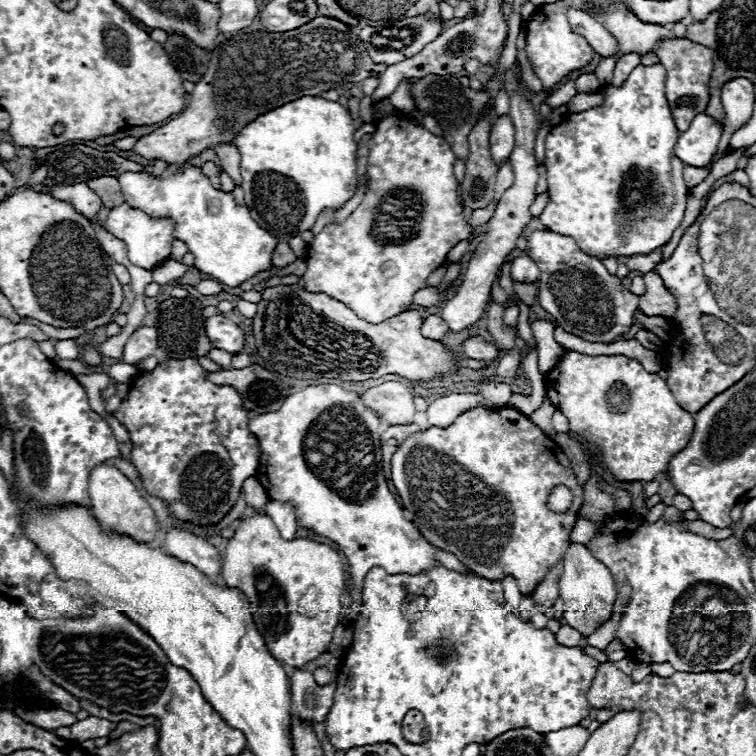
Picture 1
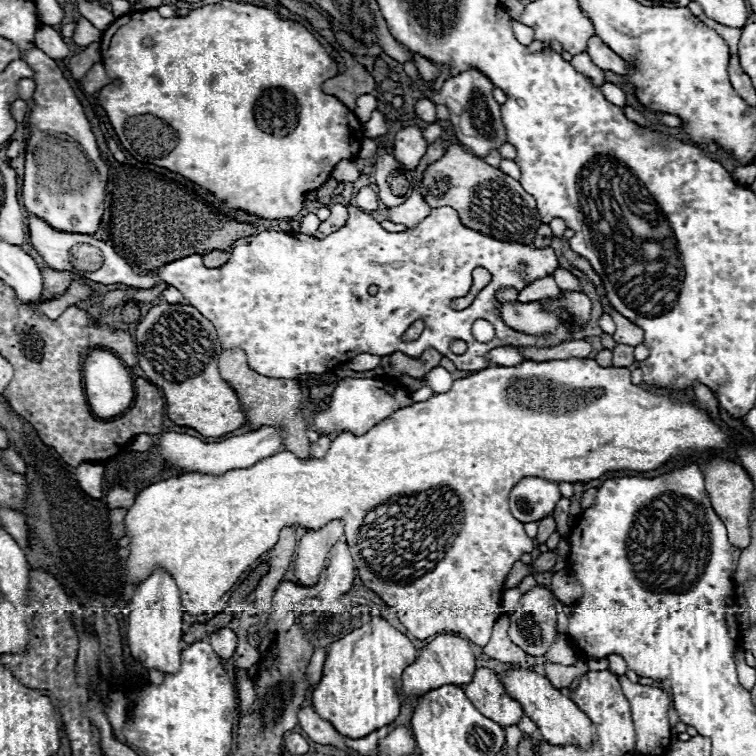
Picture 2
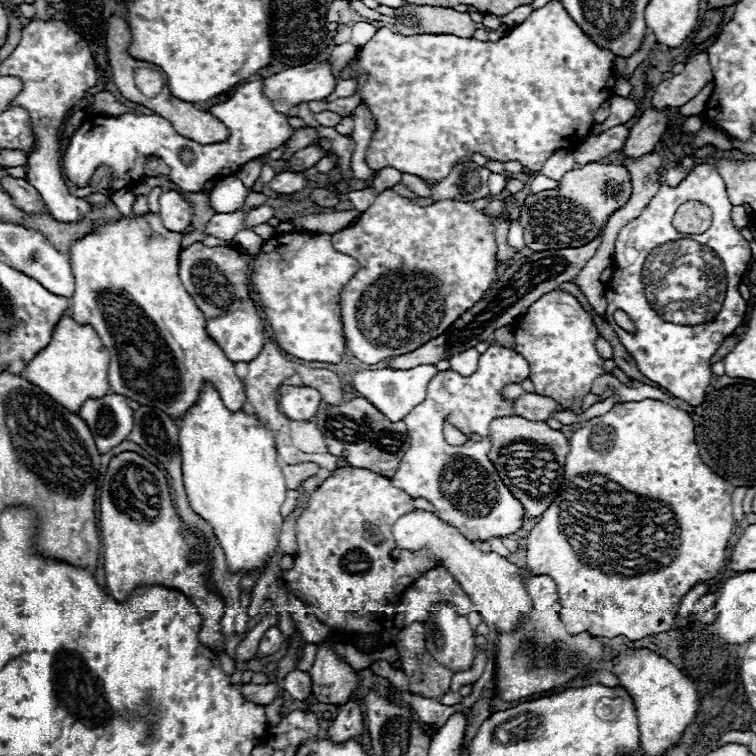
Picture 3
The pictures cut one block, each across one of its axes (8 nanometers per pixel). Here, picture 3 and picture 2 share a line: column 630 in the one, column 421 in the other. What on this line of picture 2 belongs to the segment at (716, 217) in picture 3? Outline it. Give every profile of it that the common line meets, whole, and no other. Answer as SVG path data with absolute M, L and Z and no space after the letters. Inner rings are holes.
M348 206L348 222L332 232L326 238L317 239L314 236L298 234L290 236L284 232L260 232L256 234L254 242L236 246L230 254L230 260L220 268L206 268L200 254L192 254L186 258L178 258L170 264L164 264L154 274L136 274L132 266L116 254L112 246L108 246L102 240L96 240L86 234L64 234L52 230L44 220L30 216L30 240L32 246L40 252L40 256L56 270L68 270L74 274L80 274L88 280L100 282L100 284L128 284L134 288L152 288L160 282L166 282L174 288L178 288L184 298L190 300L194 308L198 308L208 320L214 322L218 330L218 340L222 350L240 348L248 356L248 364L264 376L270 378L288 378L294 380L302 374L322 374L328 368L334 368L340 362L352 360L356 354L370 352L378 356L390 356L394 352L408 354L412 358L420 358L424 350L434 348L446 358L450 358L458 370L484 370L488 368L488 352L502 344L516 344L524 348L550 348L558 346L564 340L570 338L570 328L564 324L558 326L552 336L534 336L534 334L520 334L516 330L508 330L504 322L500 322L500 314L496 314L496 292L502 288L514 288L520 292L528 282L552 276L560 264L551 247L542 249L533 248L512 242L504 242L486 234L480 234L478 230L468 230L458 218L458 212L450 206L438 206L432 208L430 216L426 216L422 222L418 222L414 228L408 228L404 232L388 232L384 230L374 216L362 212L356 206ZM476 266L484 266L490 270L492 280L486 288L478 292L478 296L472 300L472 304L464 310L454 310L450 304L454 298L462 298L472 288L472 270ZM376 284L378 294L370 296L368 286ZM424 320L424 332L416 342L402 342L402 334L406 328L416 322ZM476 320L488 320L496 328L496 336L490 342L478 342L472 336L472 324ZM454 340L464 340L468 344L466 354L456 356L450 350L450 344Z

